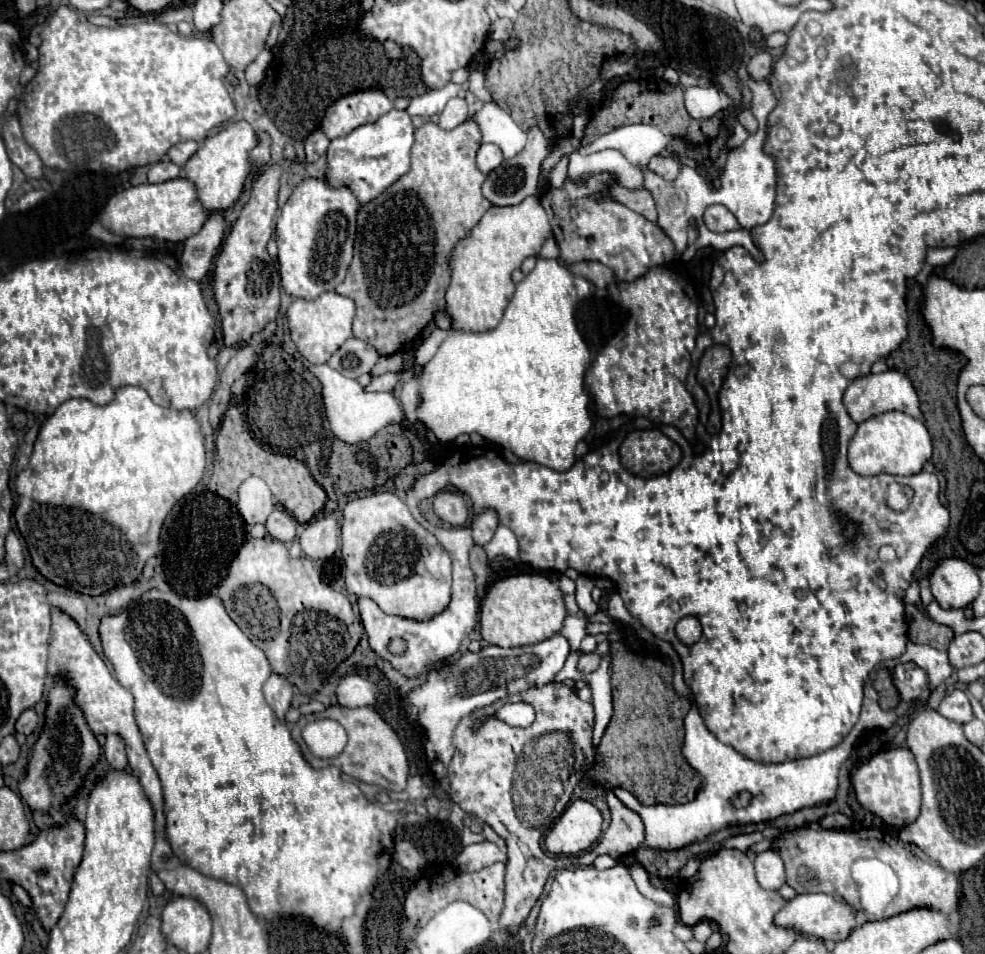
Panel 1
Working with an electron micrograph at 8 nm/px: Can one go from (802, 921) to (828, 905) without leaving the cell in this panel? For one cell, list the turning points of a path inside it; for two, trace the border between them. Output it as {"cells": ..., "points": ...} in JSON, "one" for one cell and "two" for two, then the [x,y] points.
{"cells":"one","points":[[814,912]]}

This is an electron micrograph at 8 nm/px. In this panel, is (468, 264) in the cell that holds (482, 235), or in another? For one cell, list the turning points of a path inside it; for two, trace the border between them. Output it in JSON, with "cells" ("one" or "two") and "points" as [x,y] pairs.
{"cells":"one","points":[[484,246],[475,250]]}

